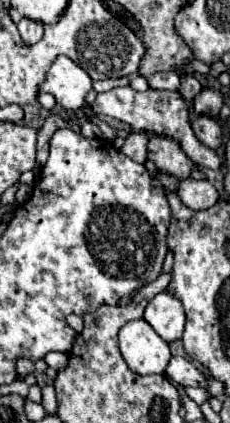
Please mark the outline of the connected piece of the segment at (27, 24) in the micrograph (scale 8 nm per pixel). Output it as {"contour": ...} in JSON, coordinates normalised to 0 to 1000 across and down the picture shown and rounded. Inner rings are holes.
{"contour":[[[100,40],[83,54],[74,54],[74,64],[83,64],[83,78],[91,78],[91,87],[100,87],[100,97],[109,102],[161,102],[178,87],[187,87],[187,59],[170,54],[170,50],[143,50],[143,45],[117,45],[117,40]]]}

